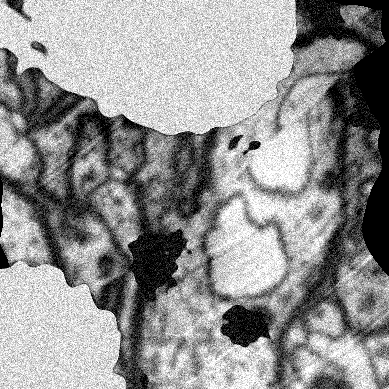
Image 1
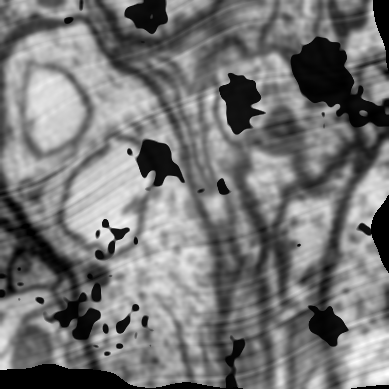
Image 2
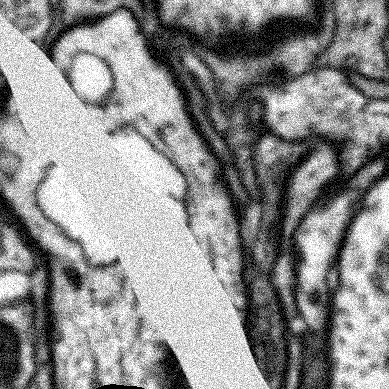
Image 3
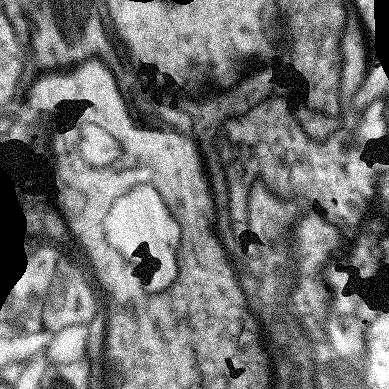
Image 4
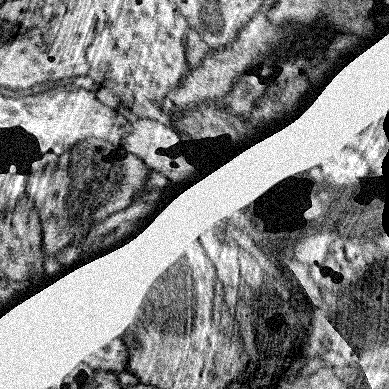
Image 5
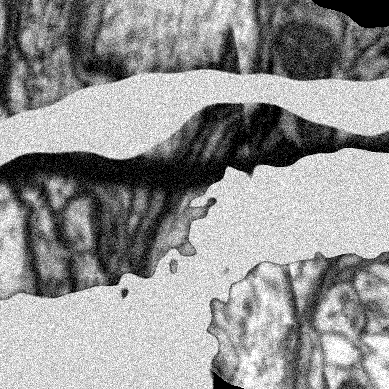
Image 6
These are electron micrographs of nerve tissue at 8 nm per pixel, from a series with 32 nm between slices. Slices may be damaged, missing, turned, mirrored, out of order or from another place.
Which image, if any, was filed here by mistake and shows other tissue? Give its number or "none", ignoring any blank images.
5

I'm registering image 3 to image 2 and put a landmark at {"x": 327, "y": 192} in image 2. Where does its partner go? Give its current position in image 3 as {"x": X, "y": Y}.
{"x": 350, "y": 188}

